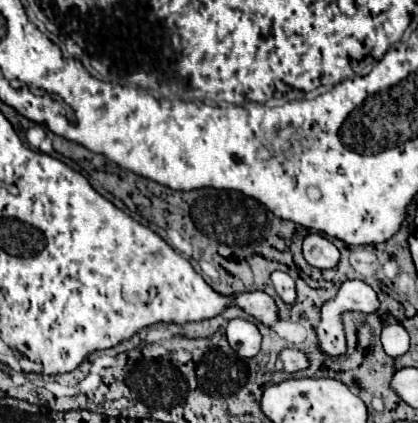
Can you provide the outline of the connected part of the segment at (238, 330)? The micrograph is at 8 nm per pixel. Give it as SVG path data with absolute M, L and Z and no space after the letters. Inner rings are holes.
M245 319L229 321L227 339L233 351L237 351L237 355L247 357L247 359L255 357L261 349L262 335L259 329Z

